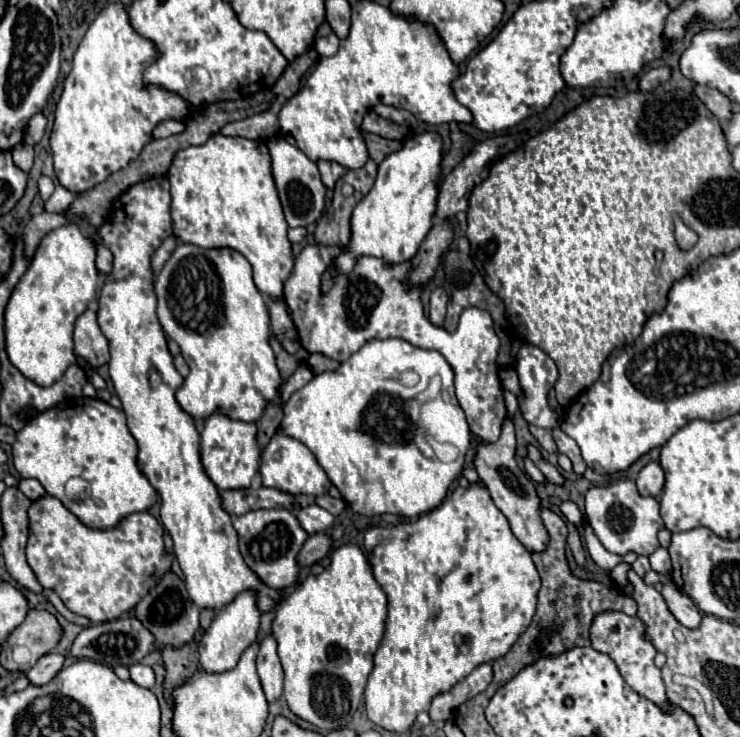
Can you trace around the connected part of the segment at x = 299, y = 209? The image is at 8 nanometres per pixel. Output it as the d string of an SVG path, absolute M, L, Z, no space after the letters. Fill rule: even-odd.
M273 137L267 143L269 153L271 153L271 169L273 169L273 179L279 191L279 199L285 211L285 219L289 227L309 227L313 225L325 207L325 185L321 183L321 175L317 165L295 145L287 143L281 137Z

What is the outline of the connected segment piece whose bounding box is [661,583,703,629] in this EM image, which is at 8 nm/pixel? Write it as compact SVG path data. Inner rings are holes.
M665 583L661 593L669 605L669 611L681 625L689 629L697 629L701 625L701 619L703 619L701 611L685 593L681 593L681 589L677 589L673 583Z

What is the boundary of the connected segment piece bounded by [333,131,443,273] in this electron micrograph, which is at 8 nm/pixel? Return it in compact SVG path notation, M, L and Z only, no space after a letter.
M425 131L421 135L407 135L403 139L403 147L383 159L373 189L353 211L351 241L345 247L345 253L333 261L335 269L347 273L361 255L375 255L387 263L403 263L417 253L433 225L437 209L437 181L441 177L443 159L441 151L441 135Z

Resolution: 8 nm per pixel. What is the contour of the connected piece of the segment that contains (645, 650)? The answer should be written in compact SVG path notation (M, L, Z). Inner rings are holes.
M609 611L609 613L601 613L593 619L591 625L591 647L609 655L621 677L627 681L627 685L637 691L639 695L651 699L653 703L667 707L669 701L665 697L665 687L663 687L663 679L661 679L661 671L655 667L653 657L655 657L655 649L653 645L649 645L649 641L645 641L643 637L645 627L641 625L641 621L637 617L629 617L625 613L617 613L617 611Z

